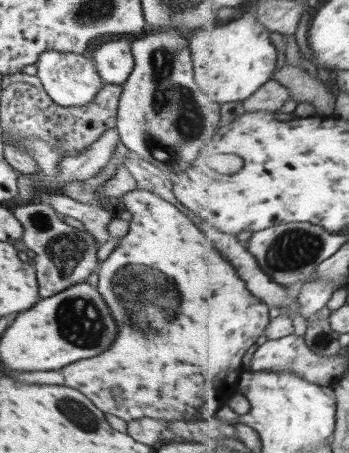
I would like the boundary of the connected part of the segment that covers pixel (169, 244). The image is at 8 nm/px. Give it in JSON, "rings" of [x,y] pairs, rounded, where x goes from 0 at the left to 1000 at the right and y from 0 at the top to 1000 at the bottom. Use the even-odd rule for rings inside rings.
{"rings":[[[404,417],[367,422],[344,437],[352,461],[372,470],[367,510],[338,530],[335,541],[309,561],[304,572],[281,585],[275,596],[278,645],[292,653],[295,667],[312,678],[318,698],[338,713],[338,744],[327,748],[327,762],[315,762],[287,784],[215,797],[201,806],[189,806],[183,815],[160,815],[155,823],[146,819],[52,823],[46,841],[109,845],[109,850],[189,850],[189,854],[218,859],[221,865],[244,872],[292,912],[315,912],[315,916],[330,916],[338,925],[352,925],[358,932],[401,925],[404,921],[427,921],[476,929],[524,929],[559,949],[619,949],[622,912],[642,896],[639,885],[630,885],[630,872],[625,872],[630,854],[642,850],[642,837],[648,837],[642,823],[659,823],[659,815],[682,815],[682,806],[691,812],[696,810],[693,797],[699,797],[699,784],[711,779],[711,770],[742,746],[759,740],[768,715],[777,713],[777,678],[705,638],[705,620],[693,620],[682,611],[670,585],[619,550],[613,523],[607,523],[607,536],[590,536],[590,523],[573,519],[567,501],[527,470],[516,470],[516,464],[501,453],[481,453],[481,444],[467,442],[444,426]],[[430,594],[453,598],[453,620],[436,611]]]}

